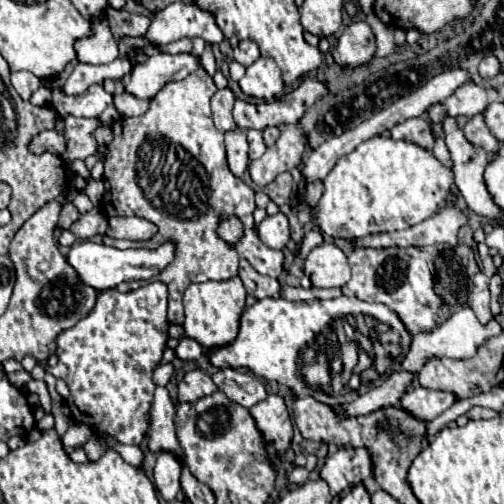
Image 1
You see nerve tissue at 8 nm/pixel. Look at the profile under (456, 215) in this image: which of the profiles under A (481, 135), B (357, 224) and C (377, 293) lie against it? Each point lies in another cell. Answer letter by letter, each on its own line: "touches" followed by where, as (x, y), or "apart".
A: apart
B: touches (403, 229)
C: touches (392, 246)

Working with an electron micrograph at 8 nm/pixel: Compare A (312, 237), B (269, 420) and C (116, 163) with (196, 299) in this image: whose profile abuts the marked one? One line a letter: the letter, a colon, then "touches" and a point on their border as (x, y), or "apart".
A: apart
B: apart
C: touches (186, 289)

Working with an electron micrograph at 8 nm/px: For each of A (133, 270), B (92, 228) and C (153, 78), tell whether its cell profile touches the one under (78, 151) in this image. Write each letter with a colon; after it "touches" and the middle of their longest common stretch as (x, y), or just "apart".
A: apart
B: apart
C: apart

